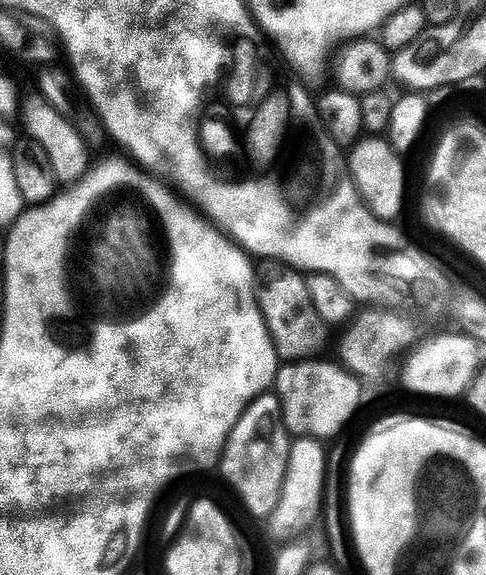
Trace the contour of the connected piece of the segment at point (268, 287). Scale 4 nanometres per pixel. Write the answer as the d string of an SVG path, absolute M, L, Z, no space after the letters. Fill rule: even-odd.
M262 262L256 268L256 291L258 308L262 311L270 337L274 340L279 361L306 362L317 357L314 355L321 350L328 328L312 306L306 276L285 262Z

